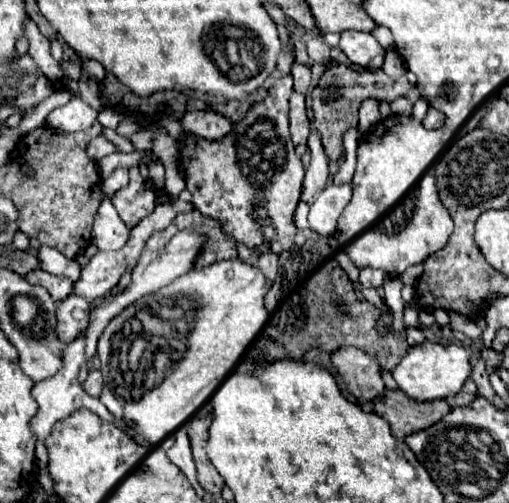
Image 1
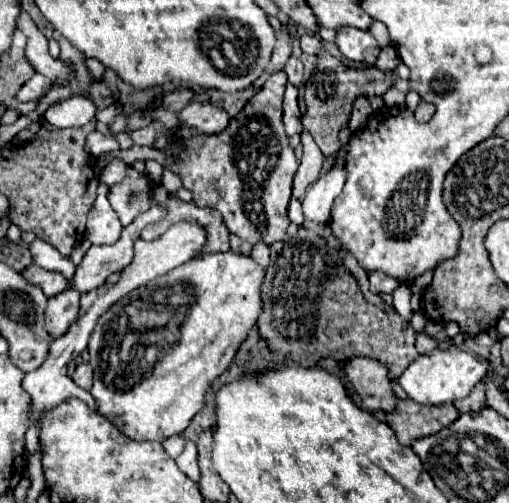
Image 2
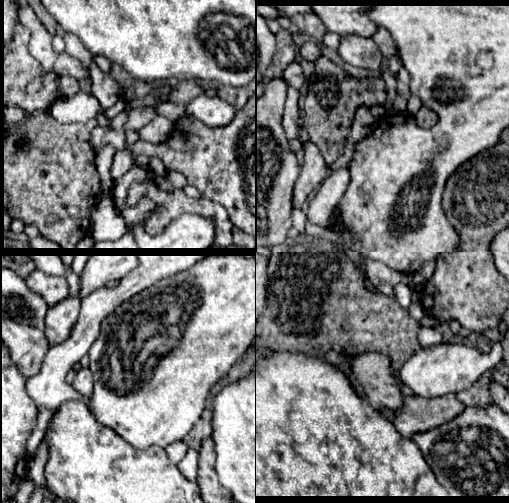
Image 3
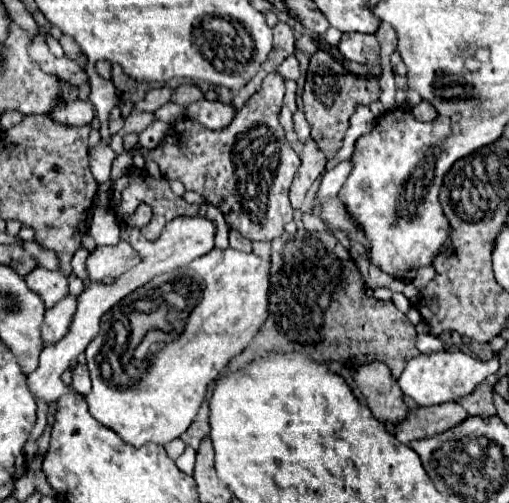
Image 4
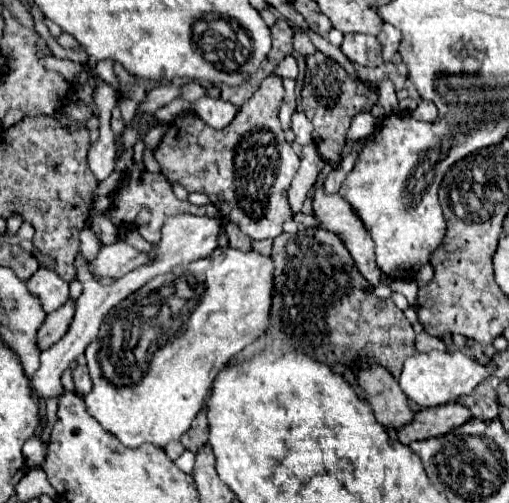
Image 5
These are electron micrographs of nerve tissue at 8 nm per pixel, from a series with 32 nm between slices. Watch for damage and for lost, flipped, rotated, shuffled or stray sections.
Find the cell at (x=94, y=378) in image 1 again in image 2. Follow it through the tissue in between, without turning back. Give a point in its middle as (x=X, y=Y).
(x=83, y=376)

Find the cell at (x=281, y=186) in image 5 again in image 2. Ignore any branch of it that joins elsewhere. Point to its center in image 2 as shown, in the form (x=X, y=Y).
(x=247, y=173)

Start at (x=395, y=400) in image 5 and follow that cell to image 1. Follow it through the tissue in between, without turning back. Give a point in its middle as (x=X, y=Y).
(x=362, y=373)

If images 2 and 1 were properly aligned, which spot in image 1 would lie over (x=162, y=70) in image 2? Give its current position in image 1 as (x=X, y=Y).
(x=166, y=73)

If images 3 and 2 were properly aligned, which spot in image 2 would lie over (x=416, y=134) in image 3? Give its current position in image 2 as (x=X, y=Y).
(x=414, y=128)

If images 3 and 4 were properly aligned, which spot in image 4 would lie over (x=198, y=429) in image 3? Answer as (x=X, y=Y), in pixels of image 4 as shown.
(x=196, y=425)

